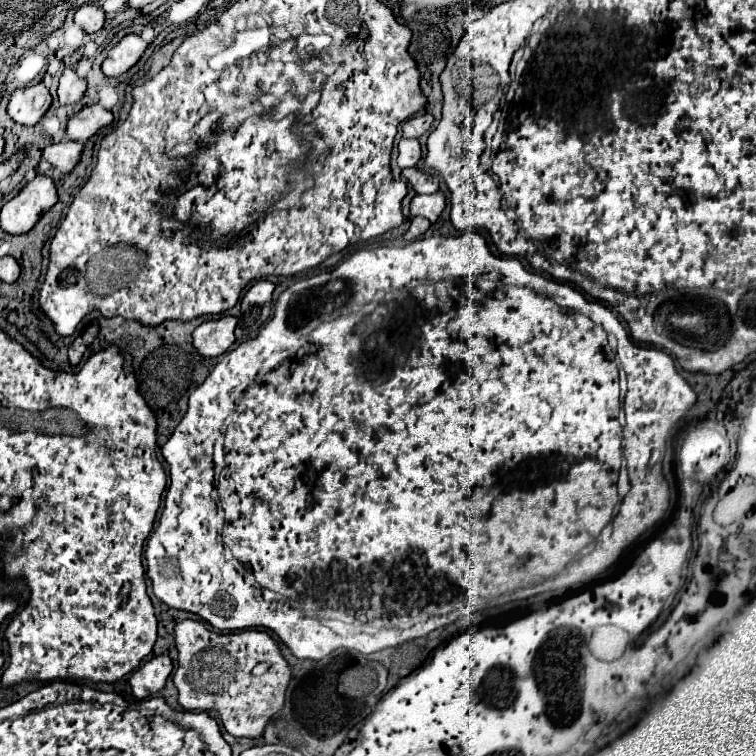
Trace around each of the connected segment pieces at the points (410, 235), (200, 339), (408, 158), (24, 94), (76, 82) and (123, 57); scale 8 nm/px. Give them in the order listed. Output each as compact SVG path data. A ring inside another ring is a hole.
M417 216L417 218L413 218L411 220L411 226L409 226L409 230L405 232L405 240L407 242L413 242L415 238L419 238L421 234L425 234L427 232L427 228L429 228L431 224L429 224L429 220L427 218L421 218L421 216Z
M223 316L217 320L207 320L199 324L193 332L193 344L203 356L221 356L231 348L235 342L235 326L237 326L235 316Z
M401 140L399 142L399 158L397 158L397 164L399 168L411 168L411 166L417 166L417 162L421 160L421 144L419 140Z
M43 82L15 90L7 104L9 116L23 126L35 126L51 106L51 94Z
M65 68L59 78L59 104L77 104L87 90L87 82L79 78L71 68Z
M131 34L131 36L125 36L105 58L103 62L103 74L105 76L121 76L125 74L139 58L141 54L145 52L147 48L147 42L143 42L139 36Z

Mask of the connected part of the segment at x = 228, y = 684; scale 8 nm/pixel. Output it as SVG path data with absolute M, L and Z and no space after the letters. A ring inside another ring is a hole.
M181 620L175 626L175 646L179 652L179 668L173 674L173 682L179 690L179 704L185 710L217 710L225 730L237 738L259 738L263 736L271 718L285 706L285 690L291 682L291 666L283 658L279 644L265 630L241 630L219 634L213 632L203 620ZM259 662L269 662L271 668L263 676L253 676L251 670Z

